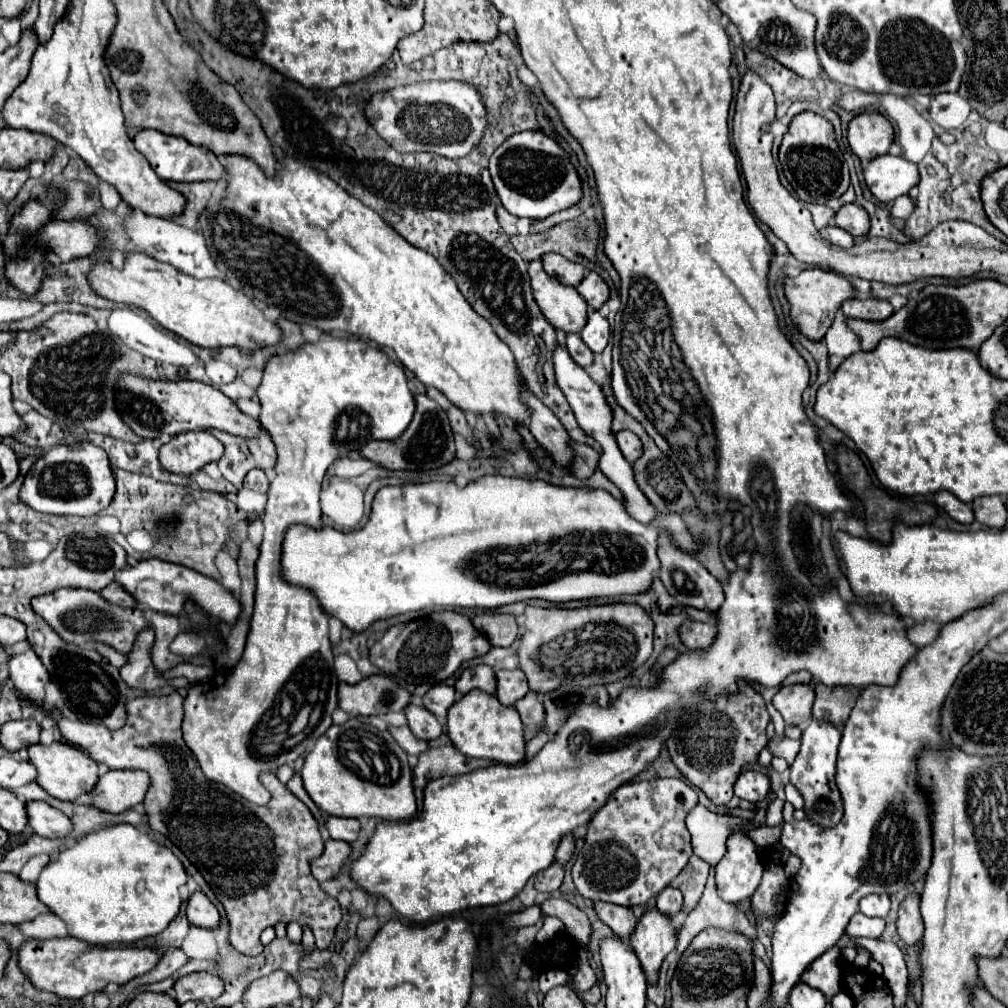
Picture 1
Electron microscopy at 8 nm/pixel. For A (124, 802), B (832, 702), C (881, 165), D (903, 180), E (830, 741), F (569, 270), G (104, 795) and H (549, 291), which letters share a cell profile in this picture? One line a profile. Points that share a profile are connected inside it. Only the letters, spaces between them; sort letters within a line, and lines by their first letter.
A G
B
C D
E
F
H

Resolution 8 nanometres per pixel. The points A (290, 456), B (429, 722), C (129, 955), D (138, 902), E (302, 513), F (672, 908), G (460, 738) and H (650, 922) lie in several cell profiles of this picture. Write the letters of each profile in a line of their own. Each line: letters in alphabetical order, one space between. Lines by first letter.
A E
B
C
D
F
G
H

